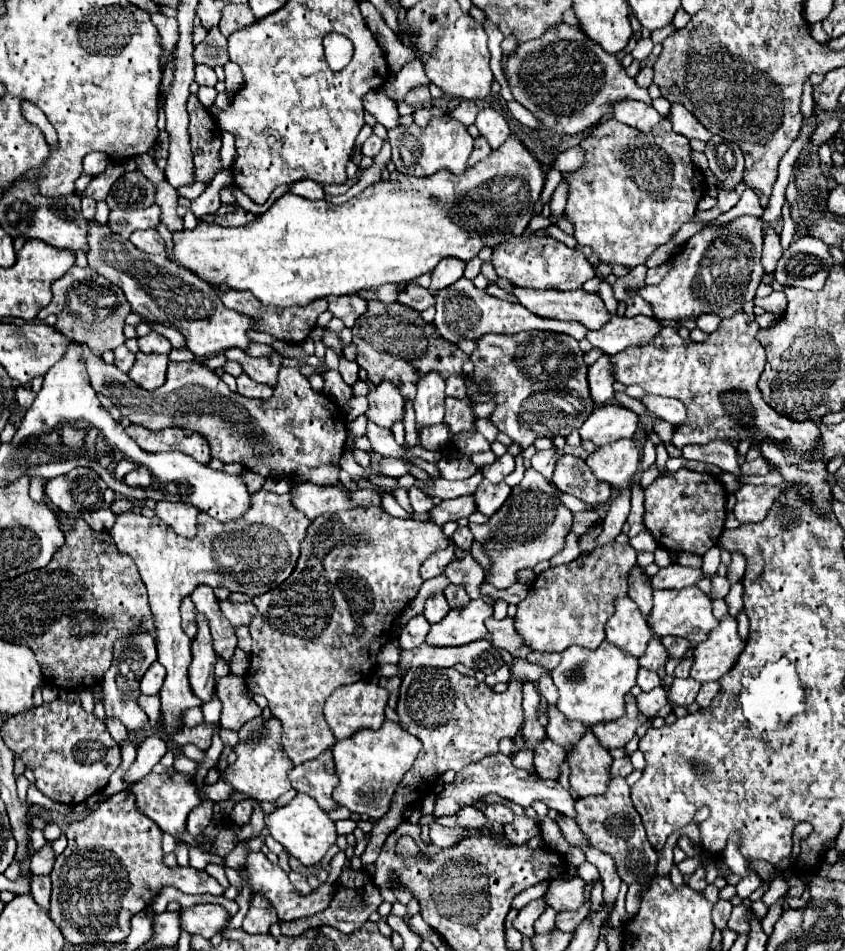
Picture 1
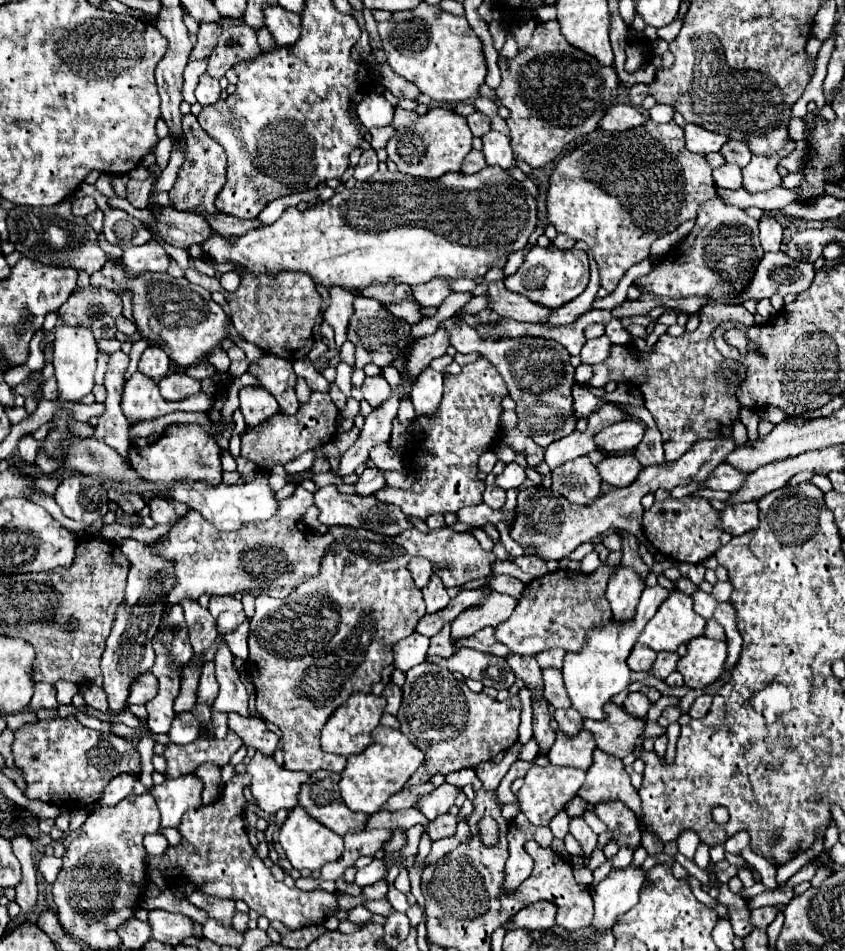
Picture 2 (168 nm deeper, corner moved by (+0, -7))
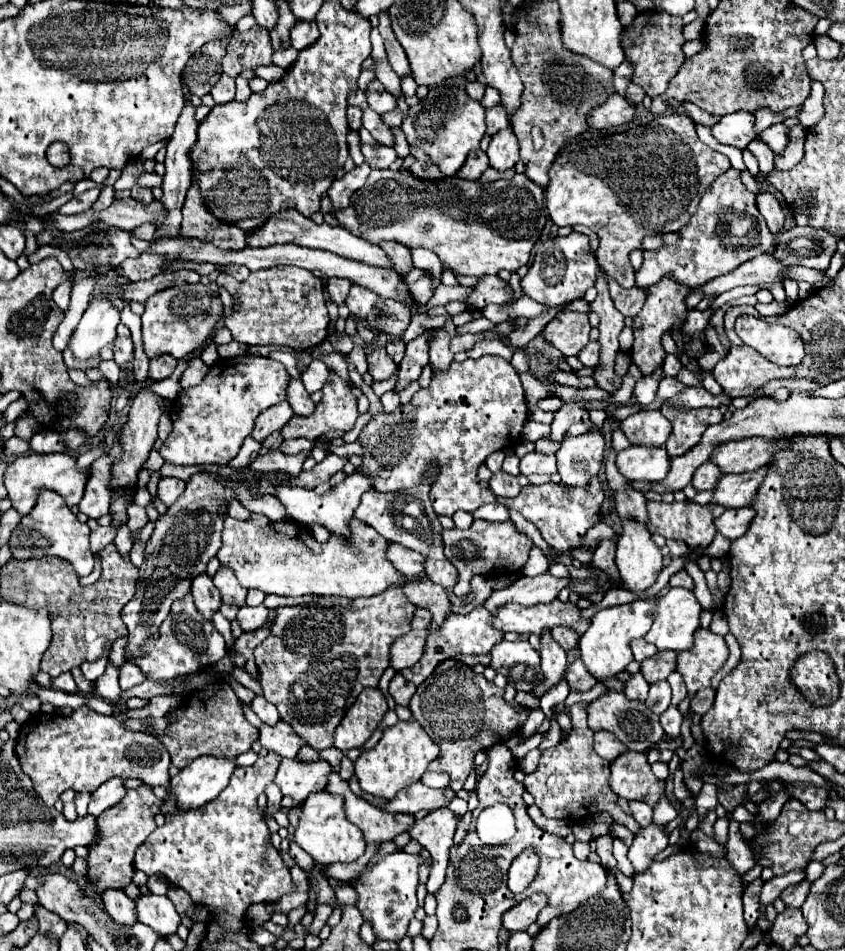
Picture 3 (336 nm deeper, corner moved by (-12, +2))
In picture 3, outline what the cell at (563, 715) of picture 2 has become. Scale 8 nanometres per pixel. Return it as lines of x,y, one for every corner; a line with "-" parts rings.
575,703
569,709
573,731
571,735
561,741
557,747
551,747
541,753
539,765
533,773
525,775
525,789
535,797
535,805
543,811
545,817
549,819
567,819
567,821
577,821
597,809
609,811
615,823
625,825
633,835
641,829
637,821
621,811
615,801
617,795
609,791
609,763
601,759
593,751
593,731
587,725
587,703

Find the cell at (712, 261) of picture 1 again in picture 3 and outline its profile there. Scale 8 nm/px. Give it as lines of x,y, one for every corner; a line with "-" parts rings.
729,169
701,197
697,215
679,231
681,239
671,247
659,251
643,251
643,265
637,271
637,285
651,287
663,277
673,277
677,283
687,287
699,287
709,279
725,275
741,263
761,255
773,253
775,239
767,229
763,215
757,211
757,201
751,191
741,183
741,171

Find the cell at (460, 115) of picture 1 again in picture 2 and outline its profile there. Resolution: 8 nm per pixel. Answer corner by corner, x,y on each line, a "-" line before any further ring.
473,112
471,116
467,116
467,122
473,136
485,136
491,130
491,118
481,112

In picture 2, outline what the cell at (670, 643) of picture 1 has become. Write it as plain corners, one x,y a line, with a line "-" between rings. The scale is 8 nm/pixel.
661,652
661,654
657,654
657,660
653,662
653,668
649,670
649,674
659,678
659,680
665,680
675,670
677,662
679,662
679,654
675,654
675,652

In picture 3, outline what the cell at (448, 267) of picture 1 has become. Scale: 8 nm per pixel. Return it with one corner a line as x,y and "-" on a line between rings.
413,269
405,281
409,283
409,291
413,291
413,297
419,299
419,303
427,303
433,293
435,293
435,285
433,285
433,275
427,271
419,271

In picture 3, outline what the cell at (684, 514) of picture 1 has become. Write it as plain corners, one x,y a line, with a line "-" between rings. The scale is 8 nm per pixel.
647,501
647,511
649,511
649,525
647,527
651,533
659,533
665,539
685,541
689,549
703,549
713,541
713,537
717,533
715,519
725,511
725,507
713,505
713,503
699,505
695,501
673,501
673,503

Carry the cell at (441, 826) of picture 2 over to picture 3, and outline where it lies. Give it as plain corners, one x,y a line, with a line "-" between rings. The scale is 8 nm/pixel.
443,807
427,813
423,819
415,821
407,831
433,857
431,875
427,881
427,893
435,893
443,885
445,869
449,863
449,847
453,845
457,823
459,823
459,817
451,809

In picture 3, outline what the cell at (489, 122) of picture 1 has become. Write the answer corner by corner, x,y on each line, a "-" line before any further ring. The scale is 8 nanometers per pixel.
509,127
493,135
487,155
489,155
489,165
499,171
505,171
519,161
519,143

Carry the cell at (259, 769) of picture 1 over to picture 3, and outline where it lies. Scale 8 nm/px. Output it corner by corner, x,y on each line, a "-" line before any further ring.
281,759
279,771
275,775
275,785
283,795
303,803
311,793
325,789
329,771
333,771
333,767
327,761
303,763
295,759

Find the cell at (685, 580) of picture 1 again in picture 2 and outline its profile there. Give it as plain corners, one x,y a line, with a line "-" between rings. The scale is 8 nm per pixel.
661,586
645,588
641,602
637,604
637,614
633,620
627,622
615,622
609,620
593,630
587,632
587,642
579,652
567,652
565,654
565,664
563,664
563,682
567,688
567,694
573,702
573,708
583,716
583,718
593,718
593,720
603,720
605,712
603,706
611,700
613,694
627,690
629,686
629,666
627,666
627,656
631,648
635,646
639,634
643,632
645,624
649,618
655,616
657,608
663,604
663,600
669,596
669,590

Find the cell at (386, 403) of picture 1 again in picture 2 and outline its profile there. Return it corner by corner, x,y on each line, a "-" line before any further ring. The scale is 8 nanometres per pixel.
383,376
365,378
361,390
363,390
363,394
365,394
365,400
367,400
373,408
381,406
381,404
389,398
389,394
391,394
391,386
387,384
387,380
385,380

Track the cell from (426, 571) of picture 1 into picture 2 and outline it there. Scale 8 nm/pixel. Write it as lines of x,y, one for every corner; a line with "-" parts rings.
413,558
413,560
409,560
409,572
411,572
417,588
423,588
429,582
431,574
433,574
431,564
425,558

